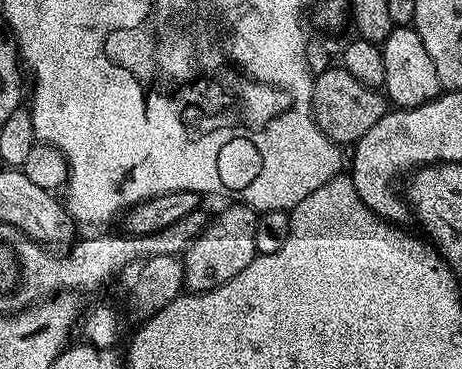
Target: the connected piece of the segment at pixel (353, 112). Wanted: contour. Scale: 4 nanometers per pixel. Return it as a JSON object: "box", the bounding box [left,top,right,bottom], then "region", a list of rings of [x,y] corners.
{"box":[311,65,389,145],"region":[[[332,65],[327,71],[314,76],[311,112],[325,137],[340,145],[353,145],[389,110],[389,103],[376,88],[357,81],[342,65]]]}

